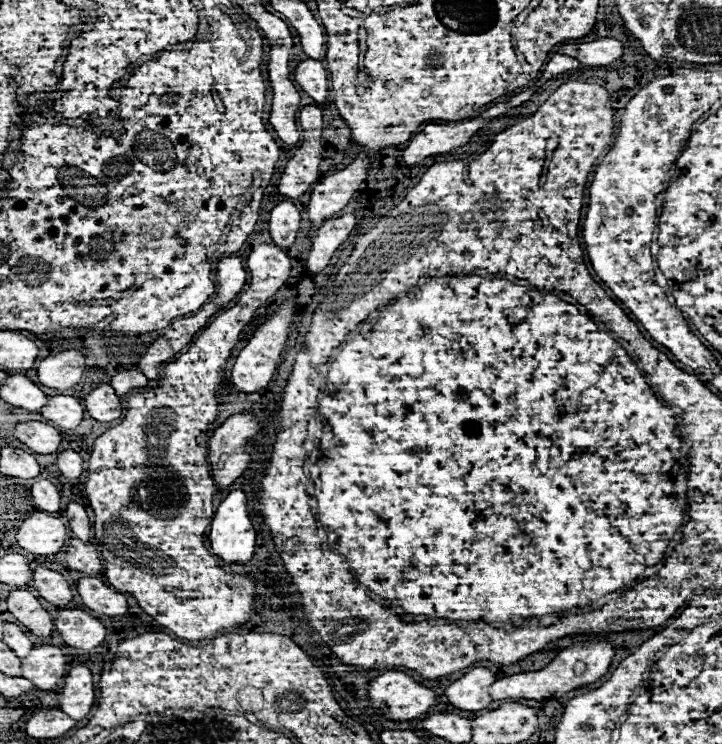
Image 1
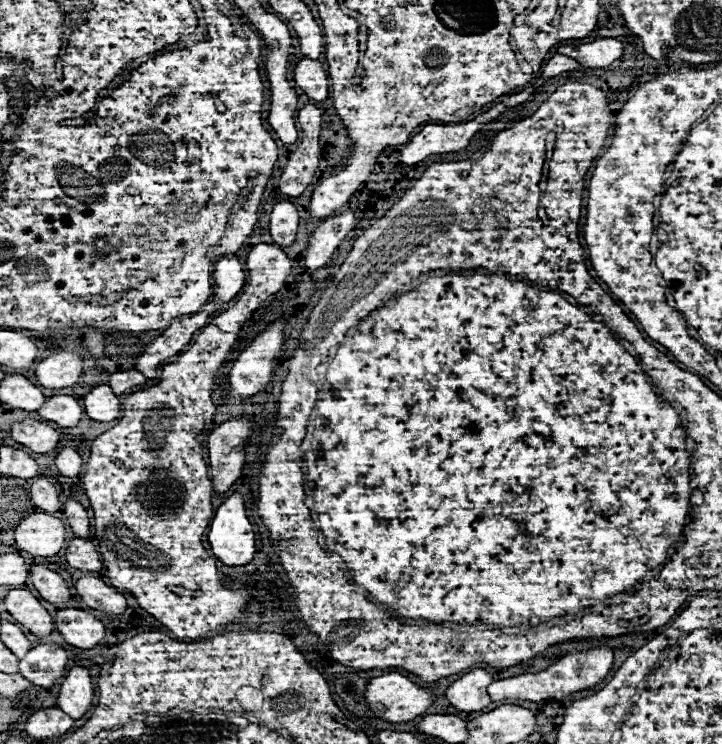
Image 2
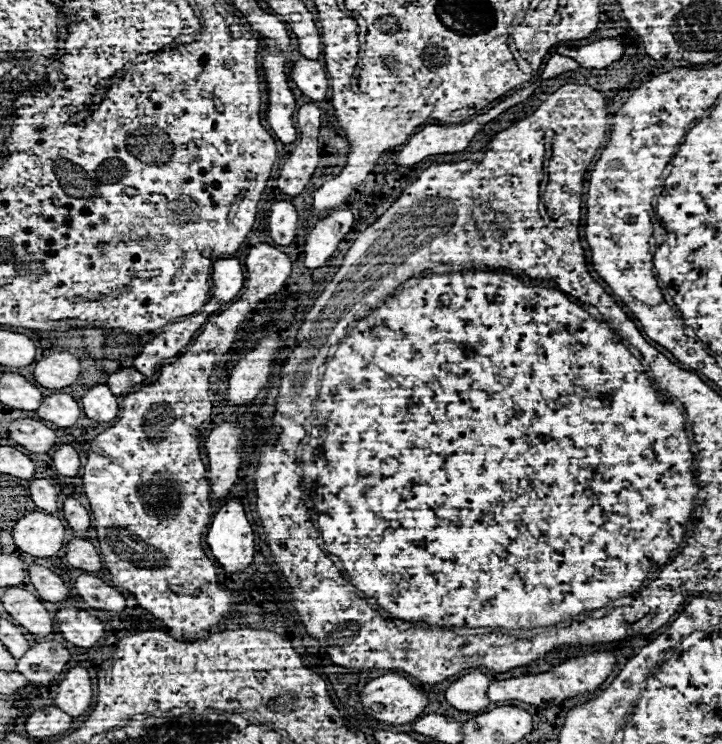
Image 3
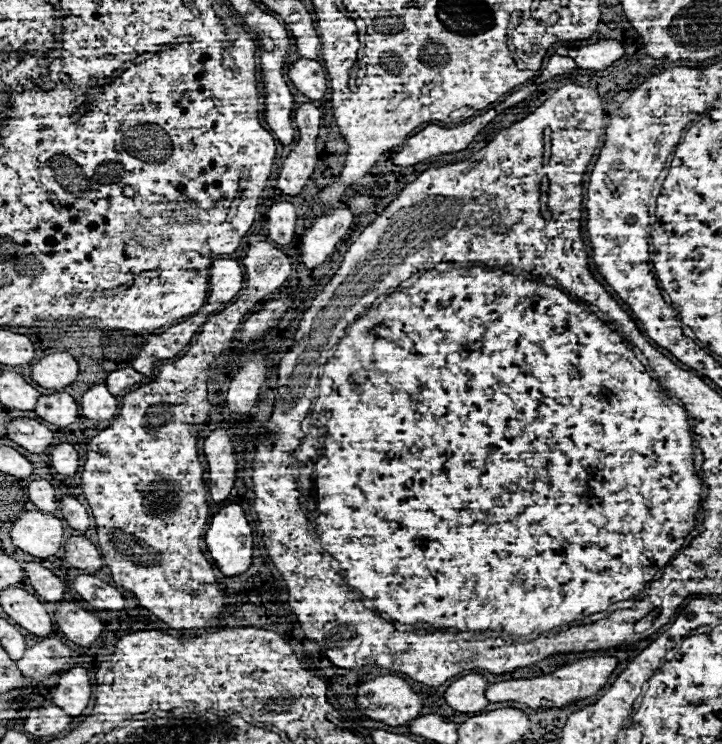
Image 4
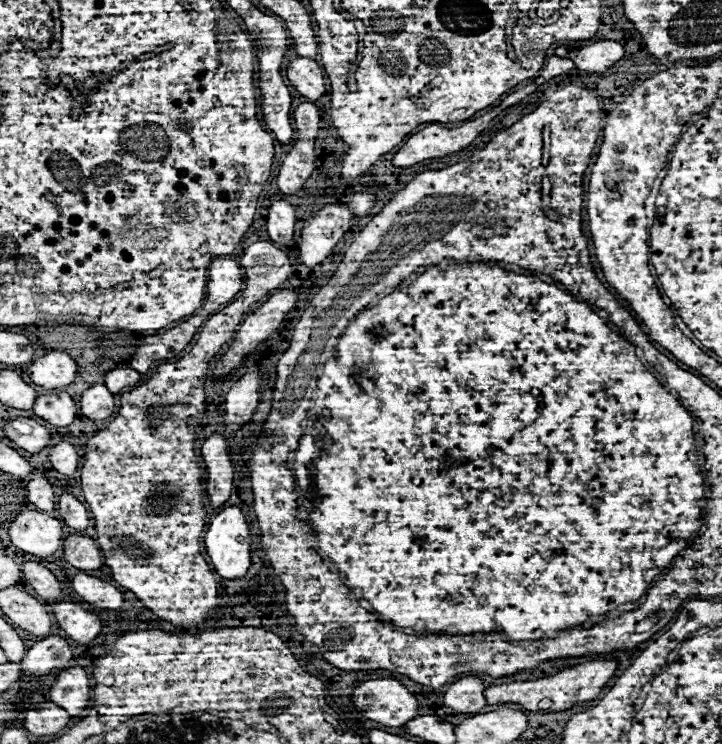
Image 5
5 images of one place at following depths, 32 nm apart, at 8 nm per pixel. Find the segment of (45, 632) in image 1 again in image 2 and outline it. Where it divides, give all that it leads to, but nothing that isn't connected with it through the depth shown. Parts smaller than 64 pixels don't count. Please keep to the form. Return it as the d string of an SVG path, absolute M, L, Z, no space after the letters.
M12 588L4 596L6 610L20 622L24 628L28 628L32 634L44 638L54 630L54 620L50 612L40 604L36 596L32 596L30 590L24 588Z

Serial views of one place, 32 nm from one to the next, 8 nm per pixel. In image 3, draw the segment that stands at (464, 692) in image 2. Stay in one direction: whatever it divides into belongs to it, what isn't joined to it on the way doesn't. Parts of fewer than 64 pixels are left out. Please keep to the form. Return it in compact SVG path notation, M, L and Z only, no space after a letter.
M474 670L448 686L446 700L460 712L480 712L490 704L486 696L488 684L490 684L488 676L482 674L480 670Z

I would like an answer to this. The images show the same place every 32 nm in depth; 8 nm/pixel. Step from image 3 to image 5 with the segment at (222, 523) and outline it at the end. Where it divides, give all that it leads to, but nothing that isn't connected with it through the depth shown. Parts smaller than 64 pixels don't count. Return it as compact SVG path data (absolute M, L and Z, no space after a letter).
M222 508L212 518L204 546L214 570L224 580L244 578L250 568L250 532L240 508Z

